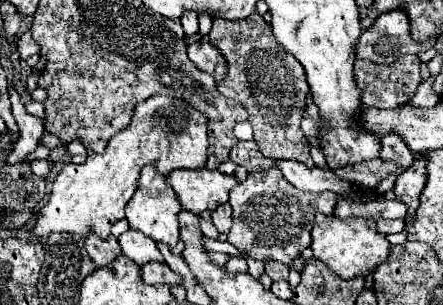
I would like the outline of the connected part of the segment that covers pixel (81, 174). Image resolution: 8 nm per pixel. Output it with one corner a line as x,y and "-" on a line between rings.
154,95
146,99
144,103
136,105
136,111
132,115
132,121
126,129
118,131
110,141
102,155
90,155
84,163
74,165
66,163
64,169
58,173
58,177
52,183
52,191
48,197
48,203
40,209
36,225
32,229
32,235
42,239
50,233
78,233
82,239
94,231
98,237
108,237
114,221
124,217
124,207
128,199
132,197
136,189
136,181
140,175
140,169
148,163
154,163
156,171
166,177
168,173
176,169
198,169
204,167
208,159
208,133
206,133
206,117
192,109
186,101
178,97
168,95

